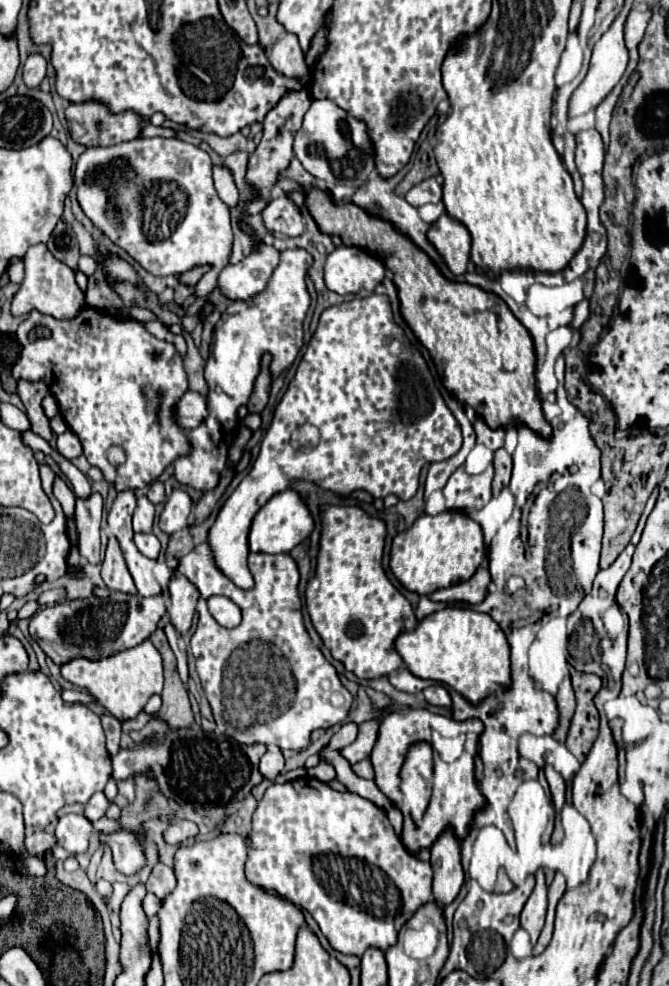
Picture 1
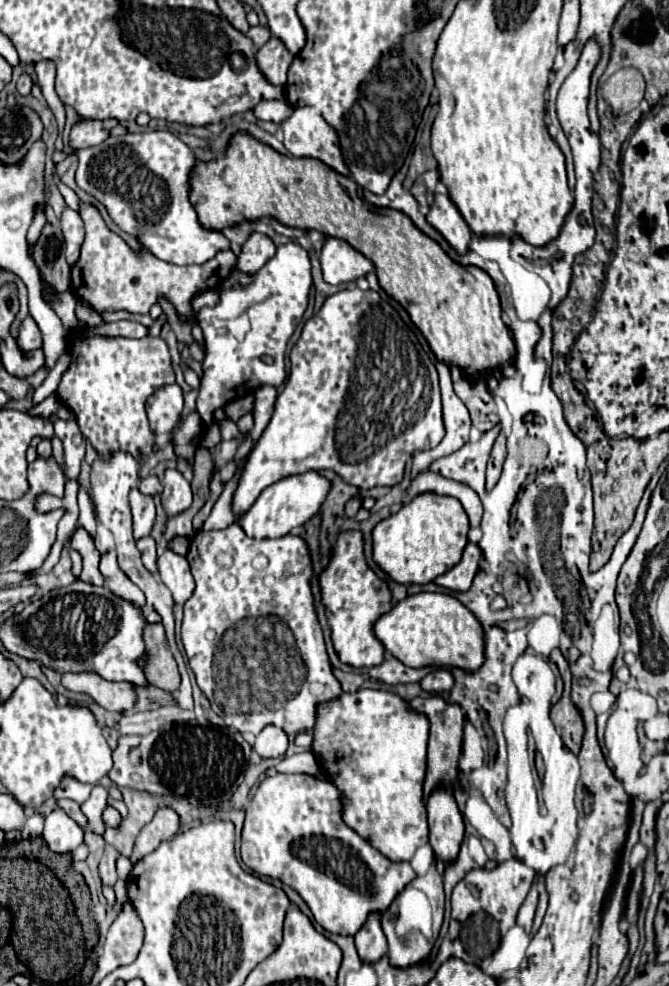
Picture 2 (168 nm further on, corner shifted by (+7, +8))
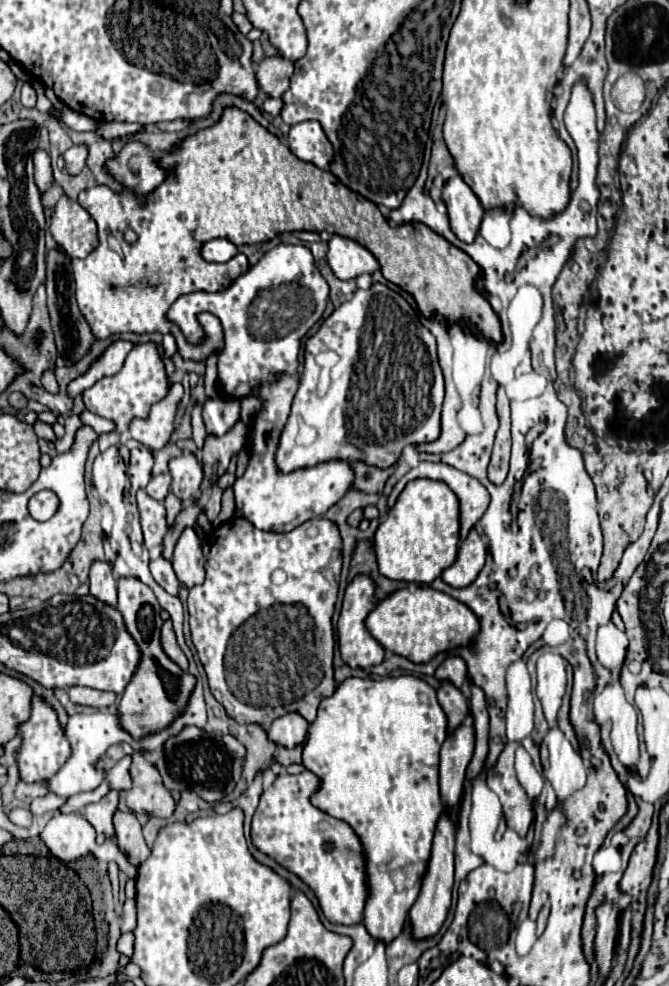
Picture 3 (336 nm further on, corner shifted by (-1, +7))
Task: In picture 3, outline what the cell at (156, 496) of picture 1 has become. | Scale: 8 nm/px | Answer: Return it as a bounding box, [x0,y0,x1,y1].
[146,474,172,500]

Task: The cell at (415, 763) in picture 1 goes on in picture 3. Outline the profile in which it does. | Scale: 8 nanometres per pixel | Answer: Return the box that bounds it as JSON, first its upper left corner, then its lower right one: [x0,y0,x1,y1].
[302,676,446,944]

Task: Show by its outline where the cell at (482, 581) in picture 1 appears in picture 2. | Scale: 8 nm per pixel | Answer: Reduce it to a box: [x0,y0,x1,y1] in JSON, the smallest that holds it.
[434,543,482,591]

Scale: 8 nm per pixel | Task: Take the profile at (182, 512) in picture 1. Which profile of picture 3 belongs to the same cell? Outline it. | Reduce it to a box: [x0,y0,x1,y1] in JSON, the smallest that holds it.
[170,454,202,500]

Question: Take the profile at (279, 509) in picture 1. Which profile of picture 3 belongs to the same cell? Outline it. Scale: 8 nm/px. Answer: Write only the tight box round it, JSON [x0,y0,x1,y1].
[234,376,354,532]

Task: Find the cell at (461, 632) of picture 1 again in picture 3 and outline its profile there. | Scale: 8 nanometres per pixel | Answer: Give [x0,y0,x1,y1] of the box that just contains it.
[366,586,478,664]

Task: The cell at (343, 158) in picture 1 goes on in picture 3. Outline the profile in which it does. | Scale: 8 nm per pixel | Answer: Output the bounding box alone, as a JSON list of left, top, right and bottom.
[288,120,334,170]

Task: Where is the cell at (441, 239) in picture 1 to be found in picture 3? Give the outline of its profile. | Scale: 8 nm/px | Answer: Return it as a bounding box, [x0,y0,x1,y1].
[442,174,484,244]

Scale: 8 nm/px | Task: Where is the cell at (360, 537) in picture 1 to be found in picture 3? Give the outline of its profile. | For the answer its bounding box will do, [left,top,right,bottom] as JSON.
[338,574,384,670]

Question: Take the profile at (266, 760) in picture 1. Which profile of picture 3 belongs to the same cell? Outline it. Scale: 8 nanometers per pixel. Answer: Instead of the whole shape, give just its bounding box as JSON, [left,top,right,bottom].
[268,712,308,748]

